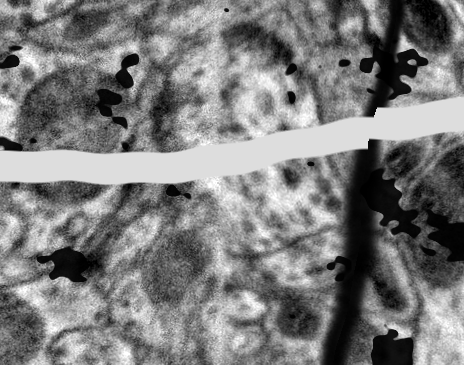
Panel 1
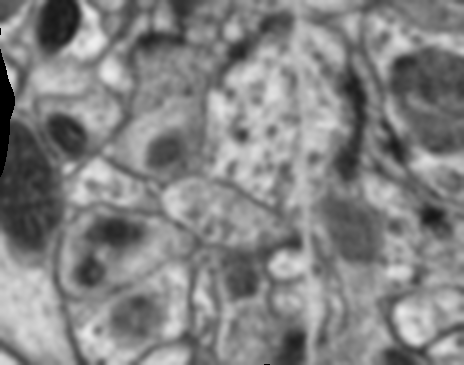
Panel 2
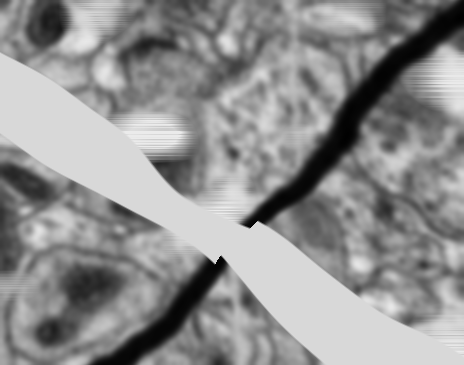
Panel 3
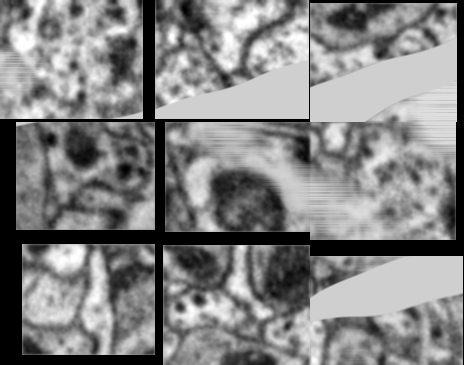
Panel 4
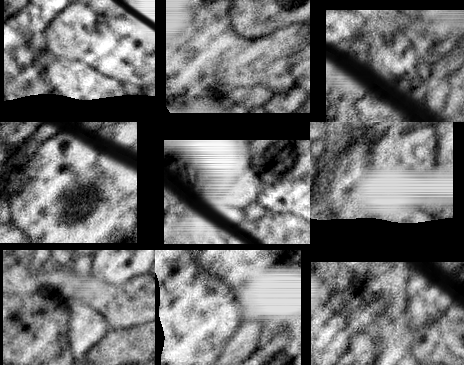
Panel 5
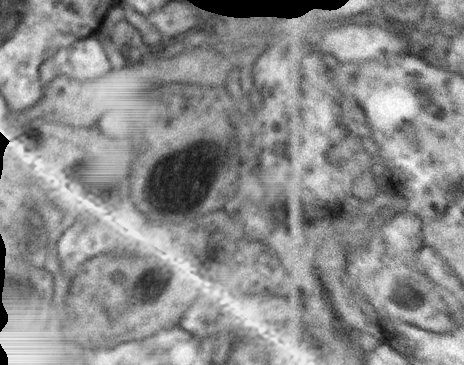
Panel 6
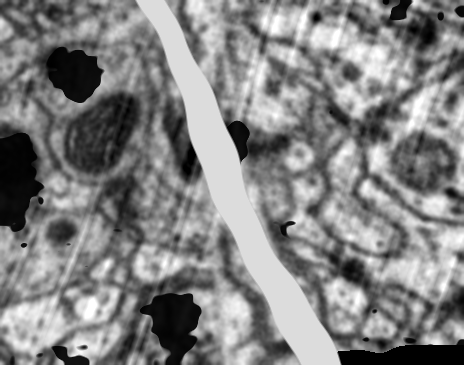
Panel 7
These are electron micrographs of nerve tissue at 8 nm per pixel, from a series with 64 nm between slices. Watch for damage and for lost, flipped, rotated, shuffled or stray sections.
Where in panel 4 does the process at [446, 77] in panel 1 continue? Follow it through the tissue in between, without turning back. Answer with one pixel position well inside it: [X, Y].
[40, 300]

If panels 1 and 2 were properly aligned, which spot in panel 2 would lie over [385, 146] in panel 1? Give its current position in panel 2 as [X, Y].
[85, 119]

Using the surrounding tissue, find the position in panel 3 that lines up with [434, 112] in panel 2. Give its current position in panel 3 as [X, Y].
[386, 103]

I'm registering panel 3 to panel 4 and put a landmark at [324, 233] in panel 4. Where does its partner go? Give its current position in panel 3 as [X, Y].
[217, 128]

